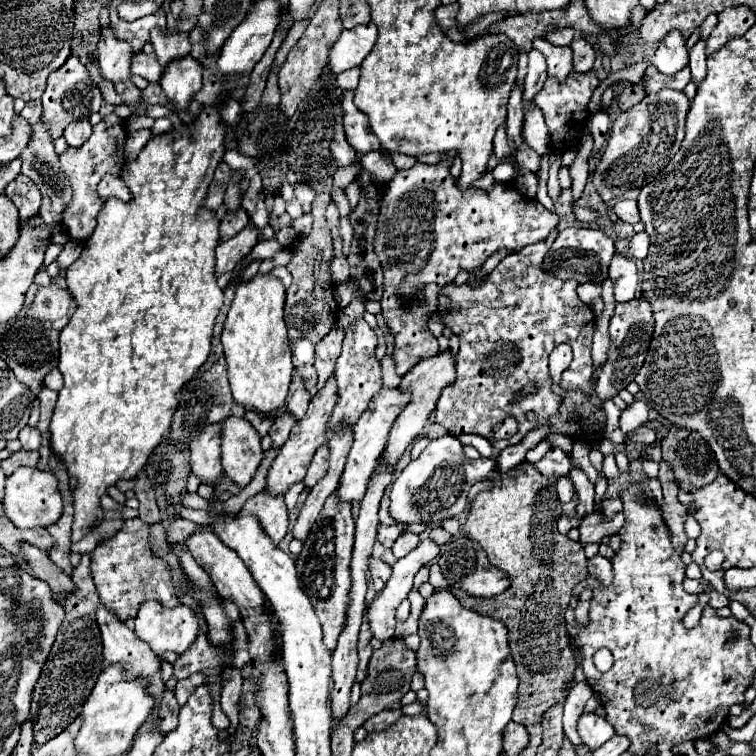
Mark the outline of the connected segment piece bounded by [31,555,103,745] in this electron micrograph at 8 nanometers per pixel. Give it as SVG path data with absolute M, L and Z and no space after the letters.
M83 555L79 567L73 569L71 575L75 583L75 591L65 597L65 619L59 627L57 639L53 649L43 665L43 671L33 689L31 701L31 719L35 731L35 743L43 745L45 741L57 737L71 721L79 715L83 701L87 701L95 681L103 669L103 653L101 653L101 633L95 621L95 609L99 607L101 599L93 585L91 569L89 569L89 555Z

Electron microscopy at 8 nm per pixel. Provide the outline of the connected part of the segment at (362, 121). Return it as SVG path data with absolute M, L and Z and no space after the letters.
M343 91L341 93L345 139L359 155L363 155L367 151L377 151L377 149L381 149L379 139L375 137L375 133L371 133L367 115L353 105L353 95L355 95L353 91Z

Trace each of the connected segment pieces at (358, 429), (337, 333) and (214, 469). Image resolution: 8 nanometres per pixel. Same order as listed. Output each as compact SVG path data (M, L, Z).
M381 387L379 393L375 393L375 397L371 399L371 405L365 409L365 413L359 417L359 421L353 427L355 441L353 441L353 447L347 455L347 465L343 471L341 485L335 491L335 495L339 499L347 499L347 501L361 501L363 499L363 493L367 491L367 483L371 479L371 473L375 471L377 461L387 445L387 433L391 431L395 417L399 417L399 413L403 411L403 407L409 401L411 401L411 393L403 391L399 387Z
M335 325L331 329L331 333L327 333L327 337L323 337L317 343L315 369L317 369L317 375L319 375L319 387L323 387L323 383L333 375L335 361L341 353L341 341L343 341L343 327Z
M221 423L207 425L191 441L191 469L193 473L211 485L223 475L221 469Z

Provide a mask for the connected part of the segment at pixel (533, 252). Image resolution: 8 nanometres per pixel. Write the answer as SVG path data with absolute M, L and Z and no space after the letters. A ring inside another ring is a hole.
M545 239L507 255L489 273L487 281L477 287L457 287L451 283L441 289L437 313L445 327L459 335L461 341L457 353L457 381L443 391L435 409L435 421L451 435L475 433L489 439L493 447L503 449L507 441L495 441L491 429L507 415L515 417L519 423L519 431L509 439L509 443L517 443L531 427L541 425L555 415L563 401L551 389L553 383L547 357L559 343L567 343L573 349L573 361L563 371L559 385L567 391L591 391L591 339L595 331L595 315L589 305L579 301L575 281L559 281L543 271L543 259L551 245L553 241ZM529 381L539 383L537 393L521 395L521 389ZM527 411L537 415L537 423L525 419Z

